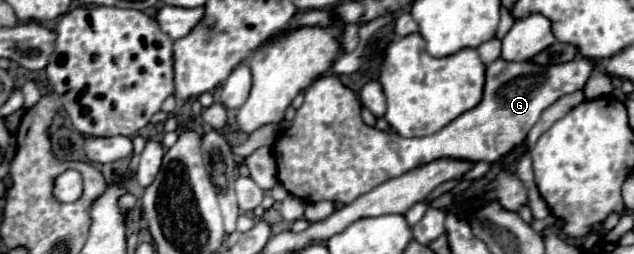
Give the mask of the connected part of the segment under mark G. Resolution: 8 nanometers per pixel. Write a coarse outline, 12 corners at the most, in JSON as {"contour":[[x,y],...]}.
{"contour":[[500,58],[422,138],[366,126],[338,76],[274,142],[278,180],[344,206],[436,158],[496,162],[596,62]]}

